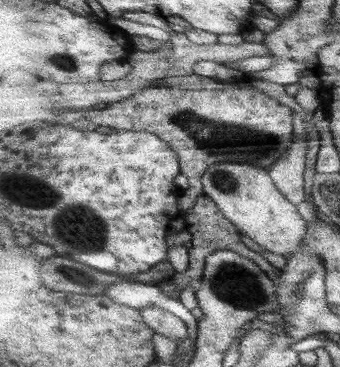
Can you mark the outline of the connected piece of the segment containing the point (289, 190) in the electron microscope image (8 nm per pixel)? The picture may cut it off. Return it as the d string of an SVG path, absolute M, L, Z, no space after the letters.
M294 135L294 142L279 159L275 166L270 169L271 176L275 178L279 189L295 205L305 203L308 198L306 192L306 172L308 169L308 155L310 141L307 135L307 142L301 139L301 135Z

